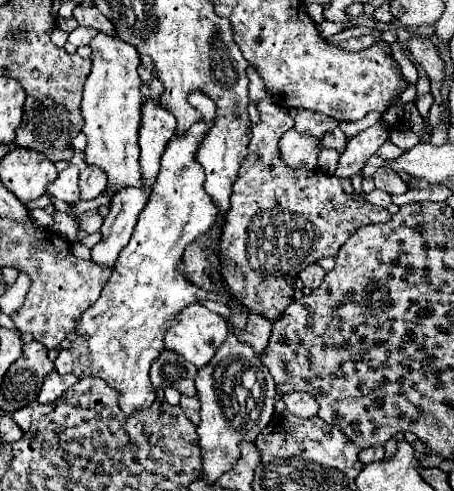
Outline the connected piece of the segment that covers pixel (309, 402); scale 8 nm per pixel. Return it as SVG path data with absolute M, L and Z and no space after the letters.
M290 392L284 396L284 404L290 414L300 416L300 418L312 418L312 416L316 416L316 412L320 408L316 398L308 392Z

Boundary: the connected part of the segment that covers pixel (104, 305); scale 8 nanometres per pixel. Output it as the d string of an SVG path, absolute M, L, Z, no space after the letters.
M194 92L190 104L202 112L202 122L194 124L186 136L176 136L166 146L154 192L150 194L146 208L140 212L130 244L120 252L114 272L96 304L82 314L76 326L76 340L70 348L60 350L54 360L58 374L98 376L108 386L118 390L118 404L124 414L150 408L156 400L156 390L152 388L148 370L164 350L162 340L166 334L166 324L170 324L172 316L202 298L228 302L220 280L216 282L220 294L208 294L194 288L182 274L176 272L186 246L220 222L218 208L204 190L202 166L194 160L198 140L206 136L206 128L210 128L216 108L208 96L202 96L202 92Z

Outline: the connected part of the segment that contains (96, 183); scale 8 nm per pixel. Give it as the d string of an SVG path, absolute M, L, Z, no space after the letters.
M98 168L80 170L80 200L98 198L106 188L106 176Z

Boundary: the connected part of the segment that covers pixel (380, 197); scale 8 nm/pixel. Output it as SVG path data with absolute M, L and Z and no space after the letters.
M372 190L372 192L366 196L366 200L370 200L370 202L376 204L376 206L384 206L384 208L388 208L390 202L392 202L390 194L384 192L384 190Z

